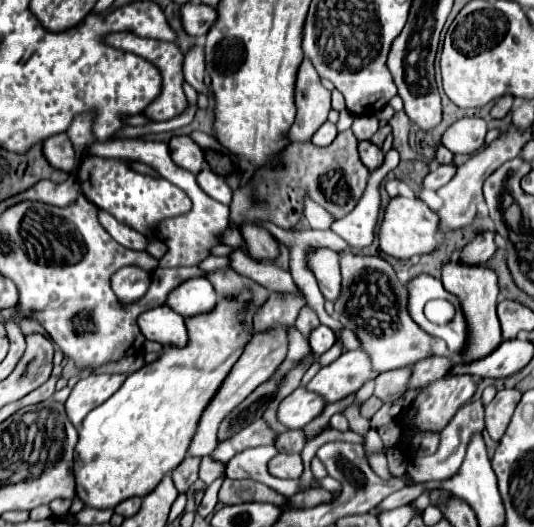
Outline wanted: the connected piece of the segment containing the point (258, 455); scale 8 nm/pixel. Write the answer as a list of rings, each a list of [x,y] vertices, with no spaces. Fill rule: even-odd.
[[[271,445],[265,447],[253,447],[245,449],[243,453],[237,453],[231,457],[225,465],[225,475],[229,479],[255,479],[277,493],[283,493],[285,497],[295,495],[299,491],[299,481],[287,481],[287,479],[277,479],[267,471],[267,461],[277,455],[277,451]]]

